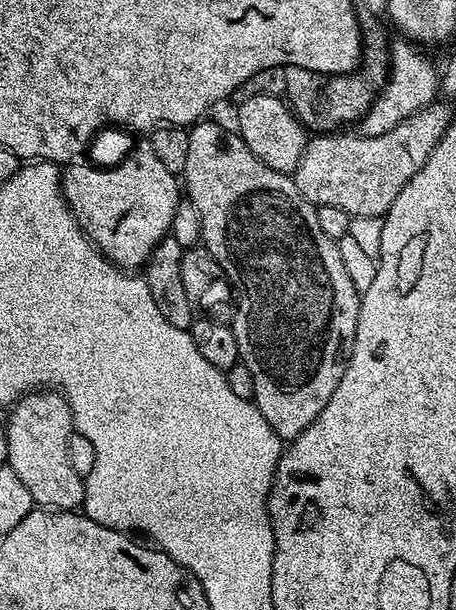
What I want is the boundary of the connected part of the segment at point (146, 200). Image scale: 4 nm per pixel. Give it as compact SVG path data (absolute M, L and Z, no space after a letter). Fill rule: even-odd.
M141 141L136 142L131 152L119 164L114 167L96 166L91 161L72 161L62 168L61 182L63 184L63 196L67 202L67 208L75 214L75 219L79 226L82 227L83 232L87 234L88 239L98 247L106 259L111 260L112 263L118 265L123 269L139 269L146 264L147 259L153 253L153 249L159 242L168 235L171 230L171 222L173 221L173 213L177 209L177 205L181 202L181 183L180 180L173 174L169 173L169 169L165 169L165 165L161 165L161 160L157 158L157 153L153 153L150 142Z

